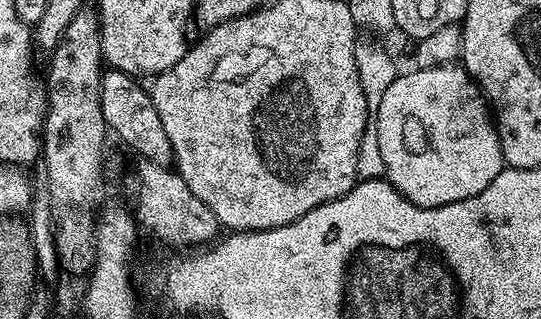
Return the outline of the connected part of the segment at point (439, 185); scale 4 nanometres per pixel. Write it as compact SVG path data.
M460 64L401 73L382 96L375 120L387 181L415 206L445 206L482 192L505 169L489 103Z

